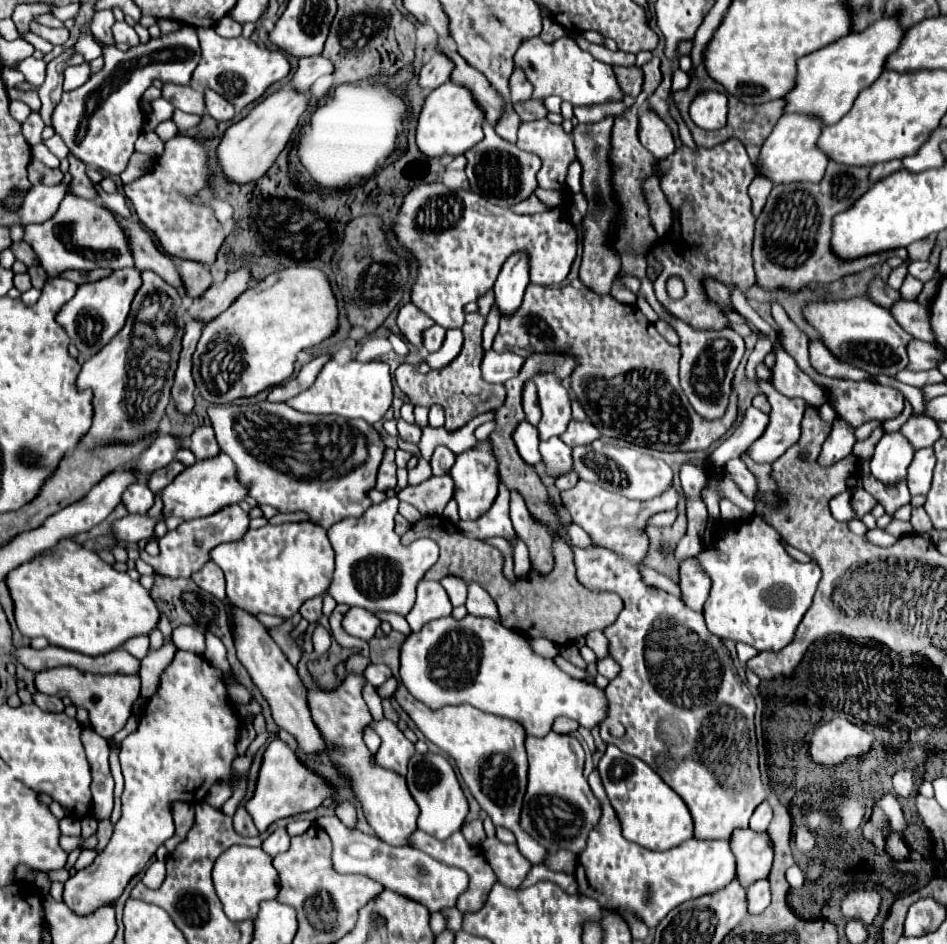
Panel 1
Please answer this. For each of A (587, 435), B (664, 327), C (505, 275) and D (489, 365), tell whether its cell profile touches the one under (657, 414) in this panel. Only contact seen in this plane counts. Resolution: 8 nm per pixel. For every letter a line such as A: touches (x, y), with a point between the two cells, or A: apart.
A: touches (595, 427)
B: touches (663, 337)
C: touches (520, 302)
D: touches (508, 352)

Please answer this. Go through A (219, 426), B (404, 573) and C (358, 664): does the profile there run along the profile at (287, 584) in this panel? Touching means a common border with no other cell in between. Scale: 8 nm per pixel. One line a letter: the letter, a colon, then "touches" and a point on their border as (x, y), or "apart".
A: touches (318, 525)
B: touches (333, 559)
C: apart

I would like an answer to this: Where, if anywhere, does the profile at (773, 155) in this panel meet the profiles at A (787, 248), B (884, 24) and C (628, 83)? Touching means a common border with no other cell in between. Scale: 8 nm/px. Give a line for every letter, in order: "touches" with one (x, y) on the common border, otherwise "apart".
A: touches (805, 181)
B: touches (807, 113)
C: apart

